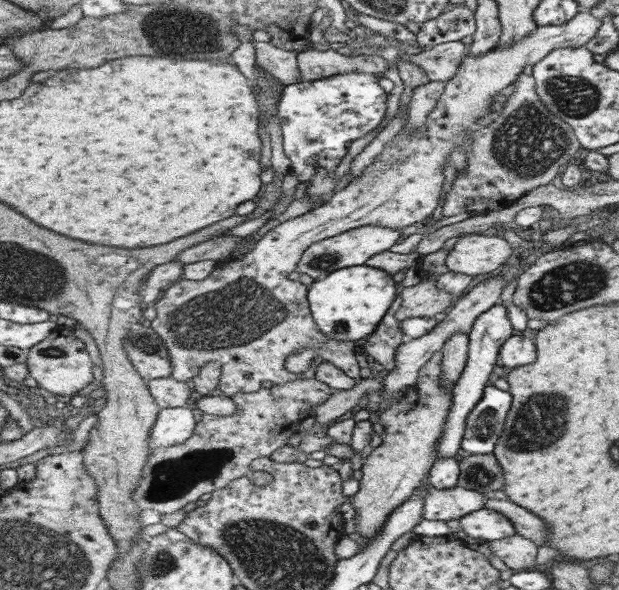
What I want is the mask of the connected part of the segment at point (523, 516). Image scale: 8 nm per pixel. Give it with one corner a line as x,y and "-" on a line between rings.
488,499
484,503
485,509
499,511
507,516
512,523
515,533
530,539
537,547
546,545
548,531
541,525
539,517
527,513
526,509
511,503
509,500

